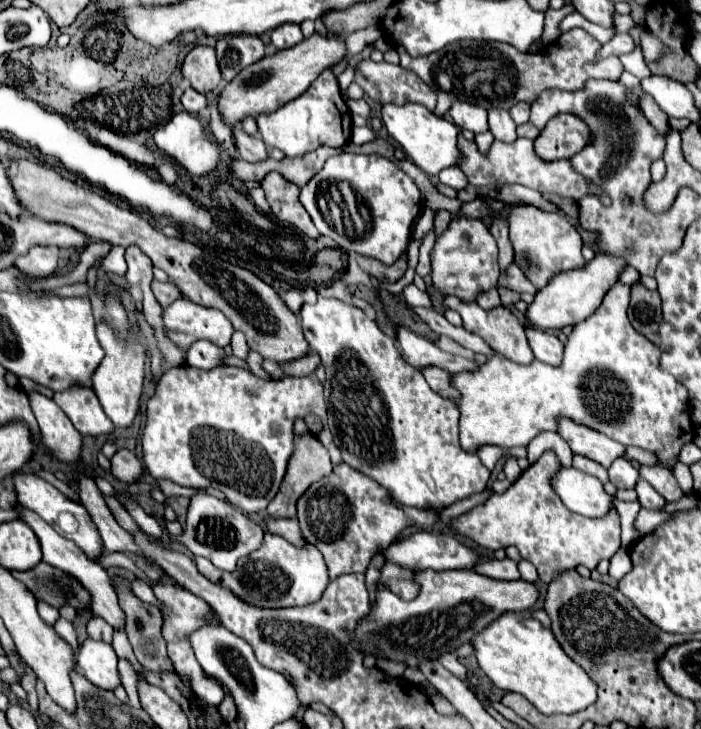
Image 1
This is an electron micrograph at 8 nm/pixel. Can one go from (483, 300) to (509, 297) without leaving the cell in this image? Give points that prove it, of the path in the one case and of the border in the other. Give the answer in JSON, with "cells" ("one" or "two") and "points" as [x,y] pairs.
{"cells":"two","points":[[496,289],[498,290],[502,306]]}

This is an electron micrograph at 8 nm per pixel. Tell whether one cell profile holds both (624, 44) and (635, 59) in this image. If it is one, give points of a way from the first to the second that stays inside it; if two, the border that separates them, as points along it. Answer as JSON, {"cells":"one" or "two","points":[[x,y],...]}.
{"cells":"two","points":[[620,57],[623,54],[629,54],[629,52],[633,53],[635,51],[636,41],[633,40],[633,37],[630,35],[630,33]]}

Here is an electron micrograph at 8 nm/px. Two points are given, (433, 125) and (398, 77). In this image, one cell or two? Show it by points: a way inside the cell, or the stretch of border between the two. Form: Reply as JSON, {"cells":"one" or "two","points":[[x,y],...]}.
{"cells":"two","points":[[382,105],[405,105],[408,103],[417,103],[426,106],[431,112],[434,112]]}

